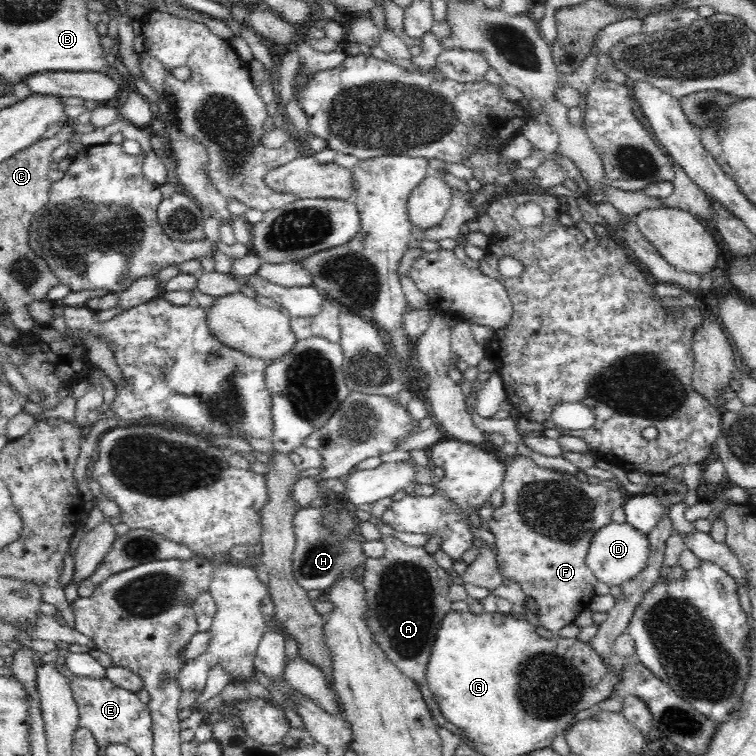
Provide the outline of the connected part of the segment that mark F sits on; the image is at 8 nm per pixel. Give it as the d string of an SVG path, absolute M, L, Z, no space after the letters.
M517 455L506 467L502 478L502 506L494 510L489 519L489 531L494 534L495 553L499 572L520 584L526 597L538 605L537 617L540 630L548 635L558 633L567 624L588 608L594 598L596 576L588 568L586 559L591 538L595 531L611 524L611 515L624 507L624 490L611 490L606 486L582 482L570 473L546 469L525 456Z

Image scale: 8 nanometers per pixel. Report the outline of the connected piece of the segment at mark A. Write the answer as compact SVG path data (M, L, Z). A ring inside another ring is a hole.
M382 535L379 540L384 542L384 554L379 558L367 557L360 572L364 604L367 605L367 610L363 614L364 620L390 662L396 665L402 674L419 684L426 680L427 665L437 632L440 630L442 620L450 612L450 604L453 602L449 595L448 575L424 546L408 546L391 535Z

